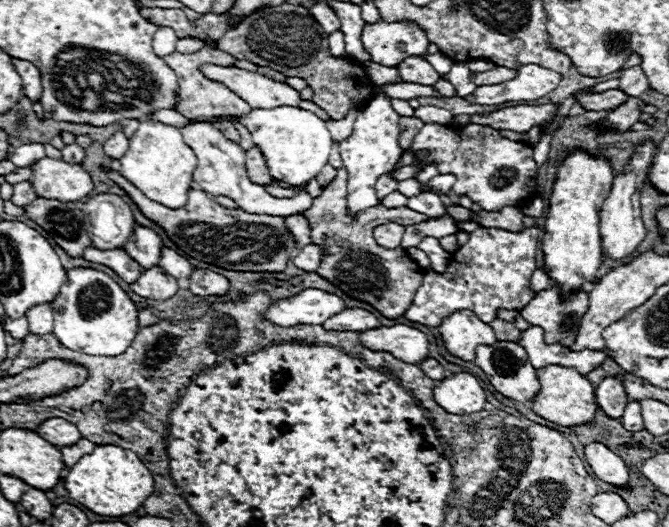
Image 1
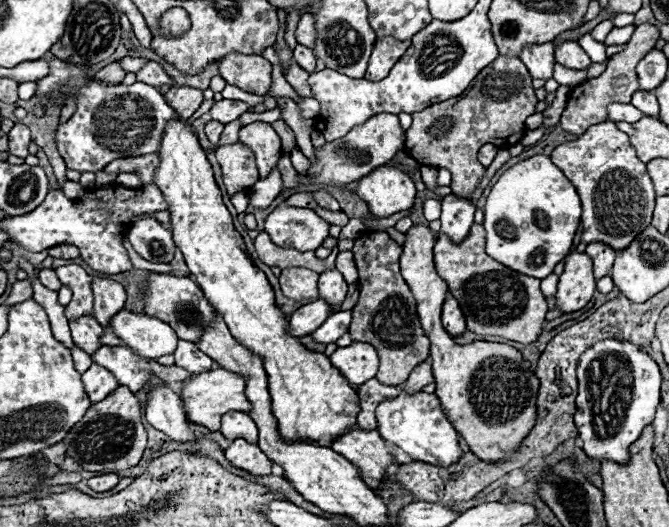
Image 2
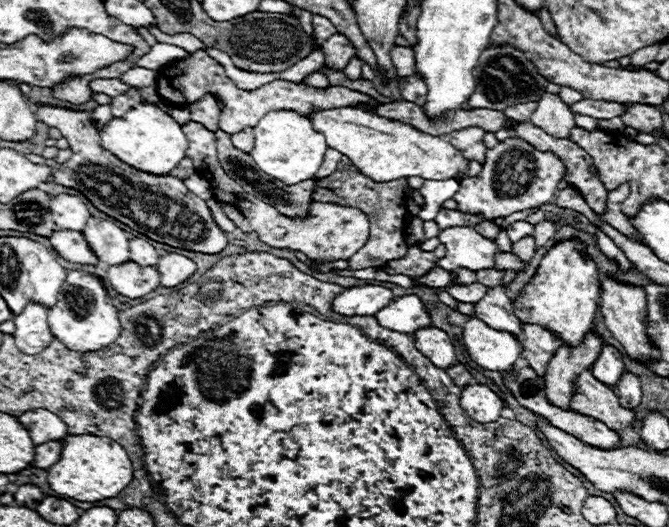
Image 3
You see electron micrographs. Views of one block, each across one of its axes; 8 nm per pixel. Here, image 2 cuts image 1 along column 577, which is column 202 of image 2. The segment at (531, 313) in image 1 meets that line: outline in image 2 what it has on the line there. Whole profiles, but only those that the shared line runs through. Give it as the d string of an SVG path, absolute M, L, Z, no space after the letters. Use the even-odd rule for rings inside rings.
M150 274L148 278L148 292L144 296L144 312L148 316L160 318L170 324L180 338L188 338L198 342L202 332L206 330L208 322L214 320L214 310L204 298L200 286L192 282L188 276L174 276L174 274Z

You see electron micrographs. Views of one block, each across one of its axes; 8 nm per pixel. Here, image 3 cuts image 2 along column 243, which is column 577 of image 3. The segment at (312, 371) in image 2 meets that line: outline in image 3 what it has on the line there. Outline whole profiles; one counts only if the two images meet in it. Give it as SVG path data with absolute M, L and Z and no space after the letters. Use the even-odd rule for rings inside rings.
M580 240L558 242L542 260L534 278L524 286L520 296L514 300L514 310L520 322L536 322L546 330L552 330L560 340L570 346L578 346L584 334L594 326L594 316L598 310L598 268L592 258L578 250L584 244Z

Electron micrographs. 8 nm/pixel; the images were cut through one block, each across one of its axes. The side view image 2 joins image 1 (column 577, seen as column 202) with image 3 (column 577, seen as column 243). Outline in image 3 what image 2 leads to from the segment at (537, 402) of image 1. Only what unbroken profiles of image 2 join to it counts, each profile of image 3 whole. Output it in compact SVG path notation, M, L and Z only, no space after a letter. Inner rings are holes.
M584 370L574 380L572 388L574 388L574 396L570 400L570 408L574 412L600 420L610 430L616 430L616 432L632 424L634 410L624 410L614 390L602 384L600 380L596 380L590 370Z

